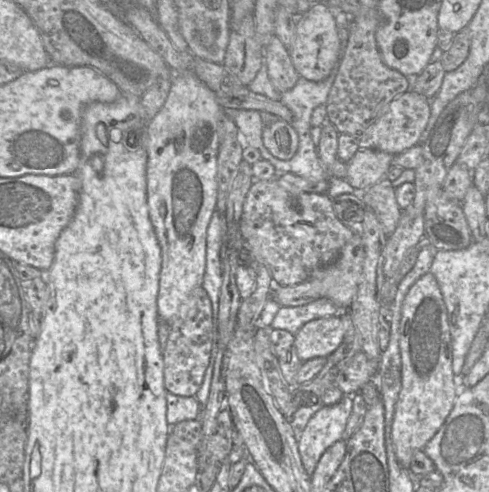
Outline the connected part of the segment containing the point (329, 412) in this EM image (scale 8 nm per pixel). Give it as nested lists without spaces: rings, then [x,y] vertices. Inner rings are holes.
[[[344,394],[341,400],[333,405],[323,405],[315,412],[306,424],[303,432],[298,436],[298,450],[305,471],[311,476],[315,467],[327,448],[342,439],[348,418],[352,411],[353,398]]]

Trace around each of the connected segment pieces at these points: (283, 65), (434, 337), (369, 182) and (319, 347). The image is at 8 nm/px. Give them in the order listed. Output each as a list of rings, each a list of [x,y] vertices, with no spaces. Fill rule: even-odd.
[[[276,35],[264,48],[264,61],[269,79],[279,93],[295,86],[300,76],[293,66],[289,52]]]
[[[430,271],[406,294],[399,332],[402,385],[395,404],[391,437],[398,463],[409,470],[413,452],[423,450],[453,408],[462,377],[452,371],[448,313],[438,282]]]
[[[373,149],[358,150],[347,163],[347,182],[357,191],[365,191],[384,179],[395,155]]]
[[[340,312],[304,324],[295,335],[299,359],[304,362],[315,357],[328,357],[342,343],[351,323],[350,314]]]

